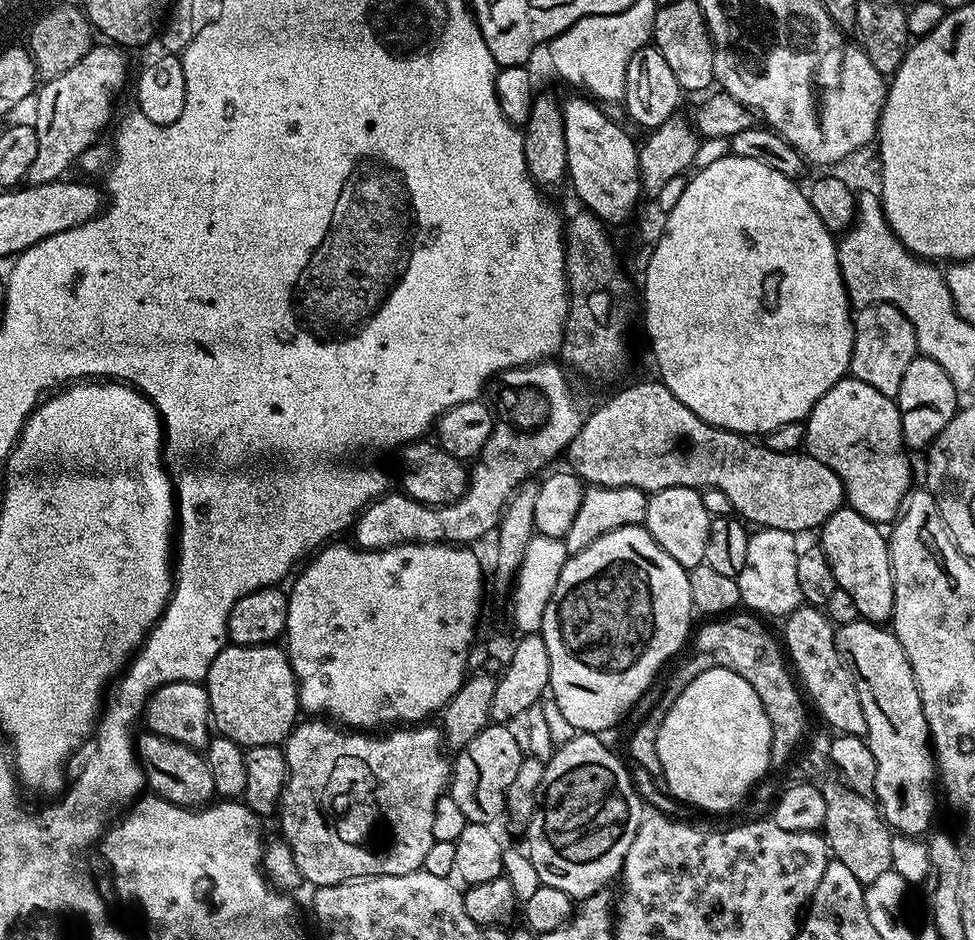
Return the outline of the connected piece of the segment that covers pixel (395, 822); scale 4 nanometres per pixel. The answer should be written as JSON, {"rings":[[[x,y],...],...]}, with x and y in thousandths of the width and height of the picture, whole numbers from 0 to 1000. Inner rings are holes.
{"rings":[[[332,764],[312,765],[305,769],[289,793],[295,816],[295,831],[287,847],[285,861],[286,888],[301,906],[301,913],[305,918],[305,926],[307,926],[309,933],[315,938],[317,936],[320,943],[329,945],[330,943],[350,940],[356,936],[370,936],[373,932],[411,932],[432,927],[435,922],[437,907],[441,904],[444,896],[445,857],[449,853],[449,849],[456,846],[462,834],[462,804],[458,804],[461,801],[455,797],[456,788],[452,776],[447,772],[445,774],[406,772],[393,781],[378,781],[373,777],[350,777],[344,769]]]}

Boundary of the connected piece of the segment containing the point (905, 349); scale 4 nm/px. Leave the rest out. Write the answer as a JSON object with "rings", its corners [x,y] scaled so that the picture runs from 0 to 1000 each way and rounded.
{"rings":[[[894,323],[877,333],[876,344],[878,354],[874,369],[873,399],[888,406],[888,411],[896,411],[896,415],[917,423],[921,419],[921,411],[925,411],[929,389],[933,389],[933,385],[942,378],[933,338],[929,338],[929,334],[925,334],[925,330],[916,323]]]}

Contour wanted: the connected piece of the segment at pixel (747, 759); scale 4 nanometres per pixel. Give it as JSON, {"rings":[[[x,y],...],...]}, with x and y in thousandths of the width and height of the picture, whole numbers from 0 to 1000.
{"rings":[[[726,711],[723,716],[717,717],[691,746],[684,756],[683,764],[679,764],[679,772],[675,772],[675,785],[673,793],[675,794],[675,811],[679,811],[679,831],[680,837],[683,836],[697,851],[703,851],[706,855],[711,855],[714,860],[723,860],[726,864],[747,864],[787,821],[790,821],[792,807],[790,806],[790,785],[792,778],[790,777],[790,764],[786,760],[786,755],[782,751],[782,743],[777,743],[777,738],[773,738],[773,730],[769,730],[769,726],[765,726],[765,721],[761,721],[761,717],[753,717],[753,713],[748,711]]]}

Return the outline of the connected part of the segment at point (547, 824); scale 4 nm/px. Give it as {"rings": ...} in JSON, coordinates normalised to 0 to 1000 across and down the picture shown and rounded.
{"rings":[[[592,781],[587,787],[573,793],[570,801],[561,806],[550,862],[539,877],[539,905],[552,928],[554,939],[576,947],[576,951],[591,960],[610,949],[621,948],[624,939],[635,933],[642,904],[646,904],[646,896],[650,896],[650,887],[654,887],[654,879],[663,867],[661,855],[639,811],[615,787],[618,786],[611,781]]]}

